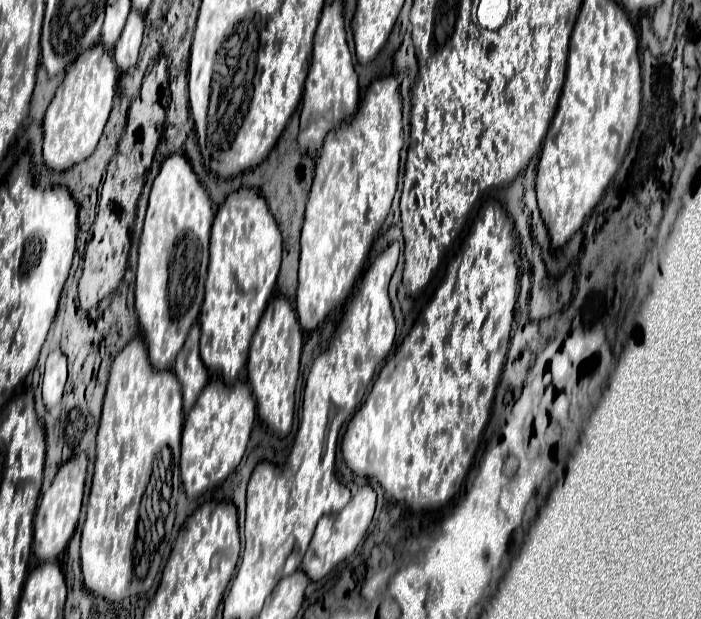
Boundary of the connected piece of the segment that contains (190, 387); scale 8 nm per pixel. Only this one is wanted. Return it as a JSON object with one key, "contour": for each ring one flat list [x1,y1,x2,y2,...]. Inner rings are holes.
{"contour":[[195,322,175,360,175,374,183,388,183,412,191,410,199,392,207,384,207,372,199,358,199,336,201,336,201,330,199,330,199,324]]}

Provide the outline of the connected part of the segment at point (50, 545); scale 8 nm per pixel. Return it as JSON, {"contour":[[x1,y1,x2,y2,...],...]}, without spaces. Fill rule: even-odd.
{"contour":[[75,450,73,456,59,468,51,488,43,494,37,512,35,512,35,520,33,520,33,552,39,560,55,560,65,546,69,544,77,520,79,520,79,512,81,512,81,500,83,500,83,488,85,488,85,478,87,478,87,454]]}

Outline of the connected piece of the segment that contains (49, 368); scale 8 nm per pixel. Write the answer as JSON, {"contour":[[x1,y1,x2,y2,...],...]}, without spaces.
{"contour":[[55,348,49,352,43,376,43,402,49,410,61,402,65,380,67,380,67,358,61,352,61,348]]}

